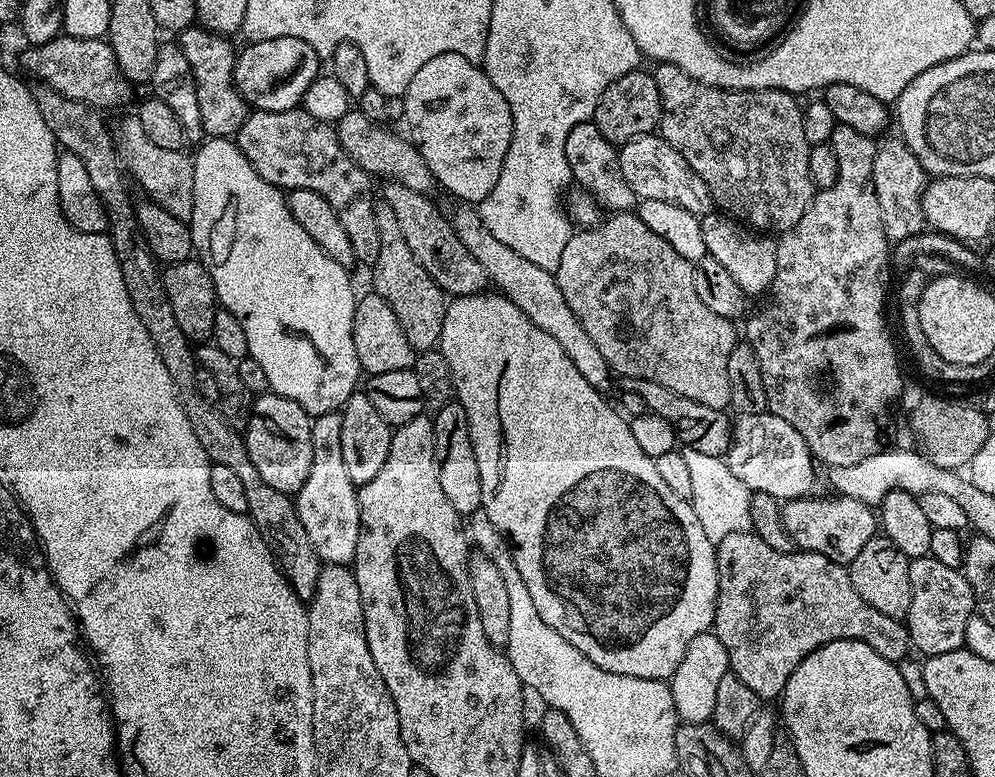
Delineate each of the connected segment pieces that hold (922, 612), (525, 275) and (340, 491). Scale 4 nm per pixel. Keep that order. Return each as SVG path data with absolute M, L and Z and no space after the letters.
M923 556L917 560L909 560L910 566L910 610L906 617L908 636L912 640L912 648L921 652L921 657L927 658L934 654L950 654L950 650L958 650L964 647L966 638L966 622L976 612L976 603L970 582L966 582L963 571L960 568L951 568L938 558Z
M460 202L455 206L457 208L450 212L454 234L458 234L458 238L462 238L462 246L466 246L466 250L470 250L470 254L482 262L482 270L486 270L489 281L500 295L514 302L514 306L518 306L518 310L522 310L522 314L526 314L526 318L530 318L538 330L546 330L546 334L550 334L550 338L554 338L554 342L558 342L558 346L570 354L570 362L574 362L574 367L582 373L586 382L590 382L590 386L594 386L594 390L611 393L613 370L606 358L602 358L598 346L594 346L590 334L586 334L582 322L574 318L574 310L570 310L566 298L562 298L562 290L558 290L555 275L547 268L534 266L534 262L526 262L526 258L522 258L522 254L514 254L510 246L502 246L502 242L498 242L498 238L486 230L479 211L471 203Z
M327 412L313 419L310 446L314 450L310 478L306 478L294 496L298 518L302 518L302 526L306 526L306 534L310 534L310 542L314 542L314 550L324 564L348 566L356 558L360 511L356 497L358 485L350 482L346 462L342 459L342 418L339 412Z

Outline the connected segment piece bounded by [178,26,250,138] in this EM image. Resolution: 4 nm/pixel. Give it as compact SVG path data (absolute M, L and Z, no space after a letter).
M193 26L179 33L178 43L190 61L190 70L198 86L198 111L202 114L204 136L235 137L236 131L246 122L250 106L242 98L234 82L234 66L238 55L237 49L227 35L209 32L207 28Z

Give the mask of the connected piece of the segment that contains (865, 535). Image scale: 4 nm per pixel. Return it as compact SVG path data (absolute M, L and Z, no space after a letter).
M831 495L830 500L817 498L801 498L783 501L780 514L786 526L786 534L790 534L793 545L799 551L822 554L834 562L845 566L851 564L862 551L862 546L870 542L878 532L878 516L869 505L858 502L854 498Z

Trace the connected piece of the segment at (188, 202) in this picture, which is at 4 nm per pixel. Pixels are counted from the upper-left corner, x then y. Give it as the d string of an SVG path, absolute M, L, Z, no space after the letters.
M134 114L120 124L120 136L118 132L118 155L126 169L127 175L141 188L147 199L153 200L162 210L170 210L174 218L191 221L194 210L194 166L193 157L184 156L183 151L175 152L166 150L150 142L146 130L142 130L142 122Z

